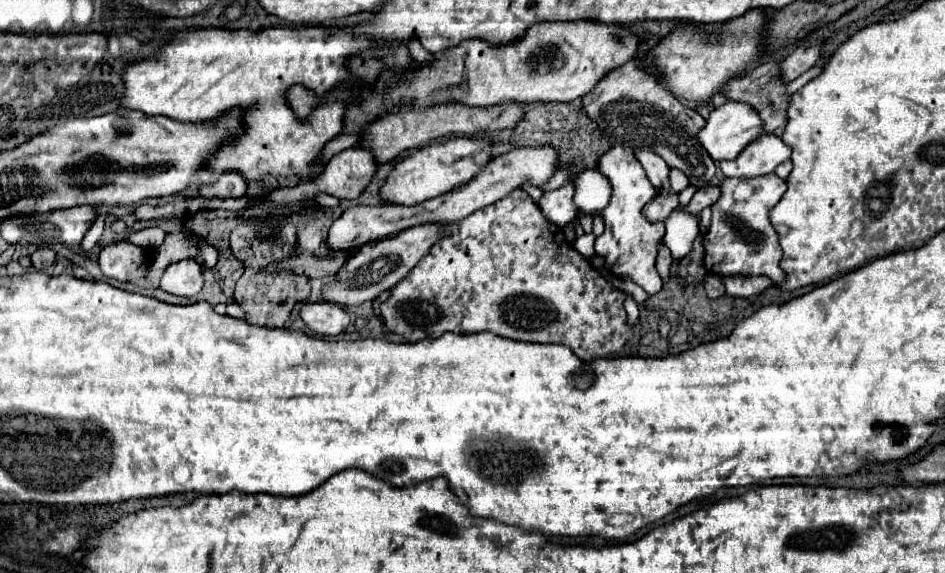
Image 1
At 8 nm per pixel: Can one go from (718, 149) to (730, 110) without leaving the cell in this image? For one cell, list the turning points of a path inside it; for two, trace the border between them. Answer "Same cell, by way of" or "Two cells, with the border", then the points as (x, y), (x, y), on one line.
Same cell, by way of (732, 124)

